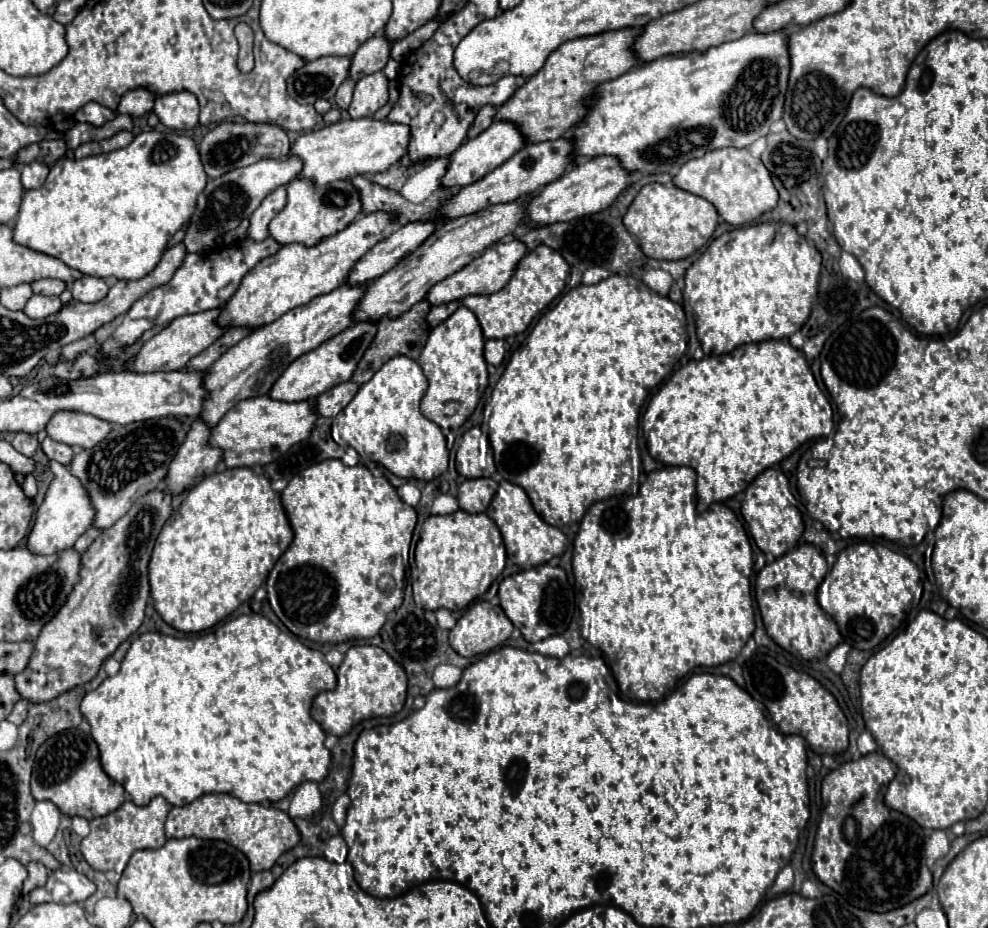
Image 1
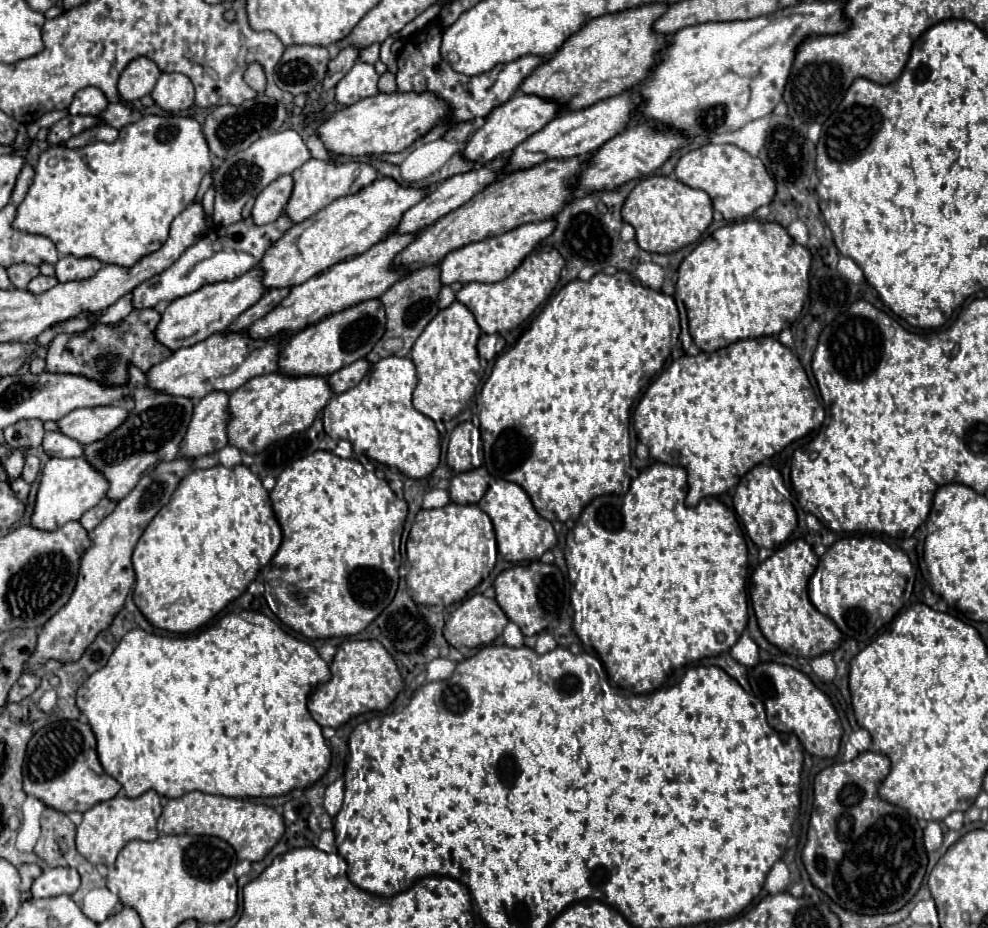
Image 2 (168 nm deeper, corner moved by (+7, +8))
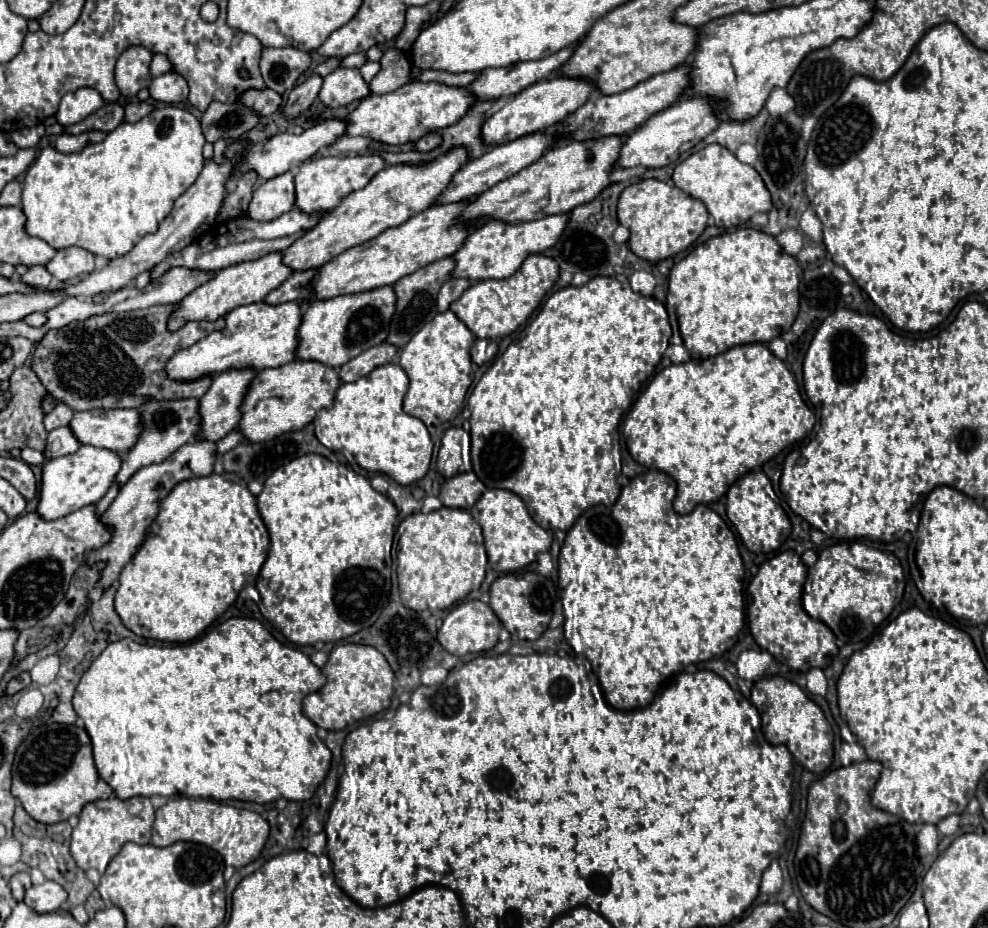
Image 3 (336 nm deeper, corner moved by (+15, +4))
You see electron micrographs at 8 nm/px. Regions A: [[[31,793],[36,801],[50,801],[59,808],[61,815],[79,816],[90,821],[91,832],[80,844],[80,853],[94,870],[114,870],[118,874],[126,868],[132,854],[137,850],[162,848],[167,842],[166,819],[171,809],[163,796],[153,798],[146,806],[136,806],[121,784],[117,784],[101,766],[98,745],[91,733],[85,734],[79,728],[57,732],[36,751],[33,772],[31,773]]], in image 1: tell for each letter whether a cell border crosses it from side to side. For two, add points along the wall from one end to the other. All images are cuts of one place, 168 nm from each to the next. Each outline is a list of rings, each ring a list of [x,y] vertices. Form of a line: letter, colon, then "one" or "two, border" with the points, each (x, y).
A: two, border (129, 799), (122, 802), (112, 811), (94, 817), (90, 821)

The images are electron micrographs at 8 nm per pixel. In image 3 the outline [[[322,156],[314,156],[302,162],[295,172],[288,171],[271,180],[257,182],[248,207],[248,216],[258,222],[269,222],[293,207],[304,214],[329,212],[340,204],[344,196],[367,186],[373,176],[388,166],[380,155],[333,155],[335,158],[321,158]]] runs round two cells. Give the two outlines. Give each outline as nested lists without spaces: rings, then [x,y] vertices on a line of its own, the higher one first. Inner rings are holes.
[[[348,155],[335,158],[314,156],[300,164],[294,172],[295,205],[304,214],[326,213],[336,208],[349,193],[367,186],[373,176],[388,165],[380,155]]]
[[[288,171],[271,180],[257,182],[248,216],[258,222],[269,222],[292,210],[294,205],[294,172]]]

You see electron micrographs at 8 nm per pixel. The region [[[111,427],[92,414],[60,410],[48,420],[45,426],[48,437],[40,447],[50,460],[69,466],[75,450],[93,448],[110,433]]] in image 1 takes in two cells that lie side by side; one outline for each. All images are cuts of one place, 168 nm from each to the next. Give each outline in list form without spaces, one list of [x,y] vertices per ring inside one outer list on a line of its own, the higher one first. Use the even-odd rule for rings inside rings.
[[[60,410],[52,414],[45,431],[55,442],[62,442],[74,450],[93,448],[108,433],[112,425],[84,412]]]
[[[50,437],[44,438],[44,441],[40,443],[40,447],[47,458],[56,460],[62,465],[69,466],[75,454],[75,450],[71,446],[62,444],[62,442],[55,442]]]

